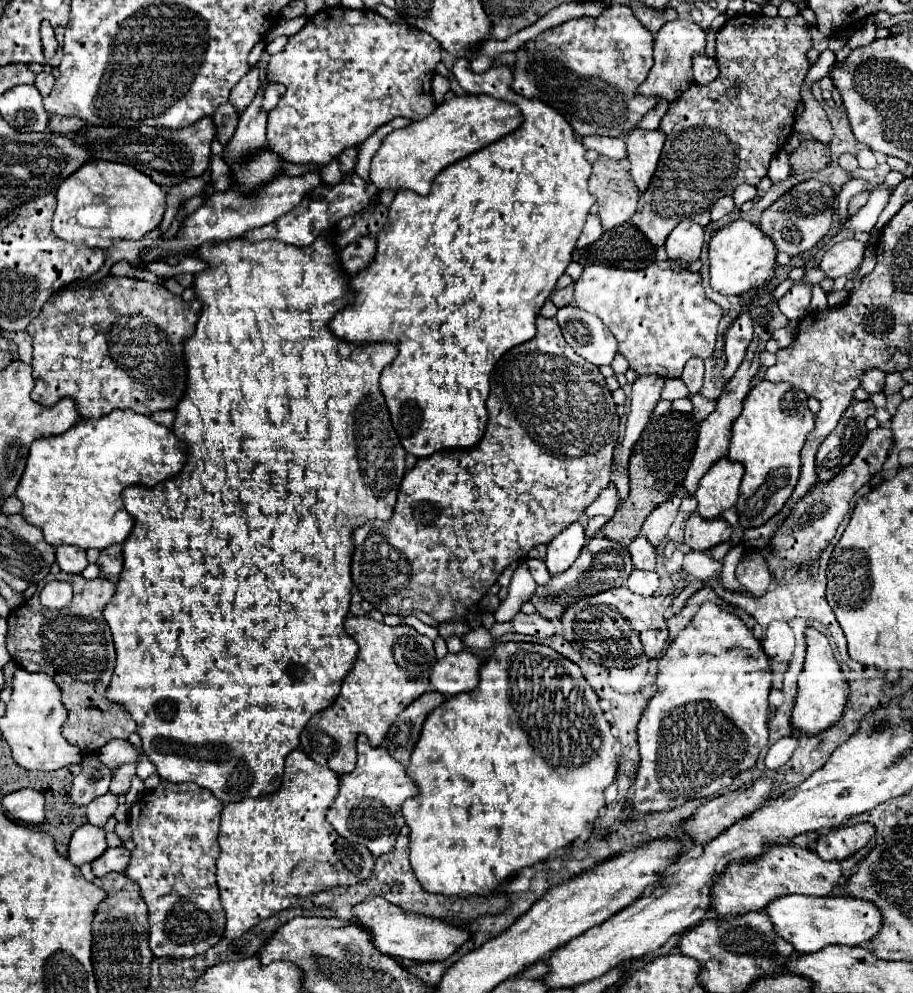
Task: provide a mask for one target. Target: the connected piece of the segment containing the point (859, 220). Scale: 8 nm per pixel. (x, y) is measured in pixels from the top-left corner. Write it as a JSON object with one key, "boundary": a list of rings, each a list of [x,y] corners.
{"boundary":[[[883,186],[873,188],[871,198],[867,200],[867,204],[863,208],[859,208],[853,216],[845,218],[841,230],[849,230],[853,234],[855,232],[871,232],[875,222],[877,222],[877,218],[879,218],[879,214],[883,212],[885,204],[889,202],[889,194],[891,192],[887,188],[883,188]]]}

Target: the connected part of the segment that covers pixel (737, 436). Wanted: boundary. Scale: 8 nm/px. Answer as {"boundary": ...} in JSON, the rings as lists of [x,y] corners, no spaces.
{"boundary":[[[767,380],[751,388],[743,402],[743,412],[733,422],[727,454],[729,460],[739,462],[745,468],[741,498],[737,500],[737,514],[743,528],[757,528],[765,524],[785,506],[799,478],[801,446],[811,430],[813,414],[807,406],[805,392],[791,388],[787,382],[773,384]]]}

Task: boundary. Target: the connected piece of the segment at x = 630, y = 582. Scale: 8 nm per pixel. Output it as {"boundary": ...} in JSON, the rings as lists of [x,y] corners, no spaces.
{"boundary":[[[633,570],[633,574],[629,574],[625,586],[629,590],[637,592],[637,594],[651,596],[659,588],[659,578],[657,578],[657,572],[653,572],[653,570],[651,572],[647,572],[647,570]]]}

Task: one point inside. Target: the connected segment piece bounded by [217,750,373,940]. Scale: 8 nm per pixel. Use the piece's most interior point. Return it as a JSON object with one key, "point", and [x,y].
{"point":[280,845]}

